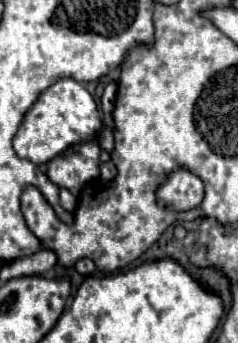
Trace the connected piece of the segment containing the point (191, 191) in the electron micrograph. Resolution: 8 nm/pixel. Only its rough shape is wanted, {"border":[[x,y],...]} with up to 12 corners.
{"border":[[178,168],[156,190],[158,206],[176,212],[196,208],[202,180]]}

